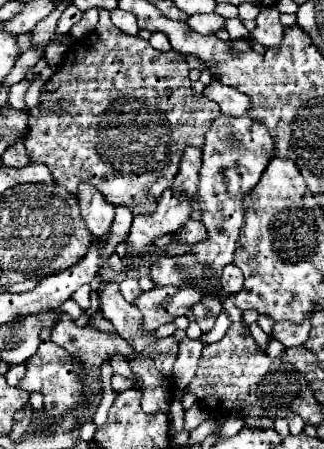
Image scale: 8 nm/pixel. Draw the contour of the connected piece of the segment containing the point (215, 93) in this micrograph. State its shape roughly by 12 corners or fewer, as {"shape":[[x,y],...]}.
{"shape":[[213,80],[203,96],[227,116],[249,110],[249,98]]}

